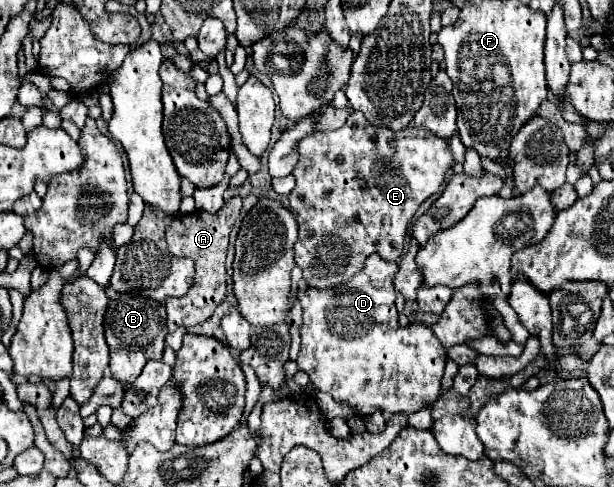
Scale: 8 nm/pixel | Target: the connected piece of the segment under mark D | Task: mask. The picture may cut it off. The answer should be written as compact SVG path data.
M372 254L366 258L364 262L364 268L358 270L354 274L354 278L350 278L346 284L338 284L334 290L318 290L318 288L306 288L304 292L298 292L298 300L300 300L300 294L302 294L302 316L304 316L304 326L300 330L300 338L302 338L302 348L300 348L300 356L296 360L298 368L304 370L308 376L310 376L310 382L322 390L322 392L328 392L336 402L344 402L348 406L352 406L358 414L362 414L364 418L374 414L376 410L382 410L382 416L386 420L390 420L392 416L396 414L412 414L412 412L418 412L422 410L426 404L434 402L438 396L440 396L440 380L442 380L442 374L444 374L444 364L446 364L446 356L444 356L444 348L442 344L438 342L438 338L434 338L432 330L424 323L410 323L406 327L401 327L398 324L398 312L396 312L396 306L394 306L394 274L398 272L398 264L396 262L388 262L388 260L382 260L378 254Z

